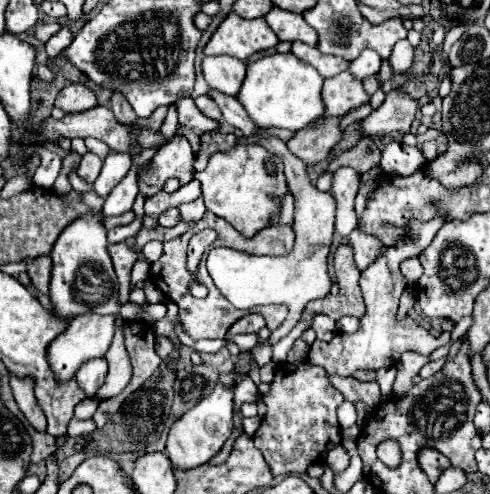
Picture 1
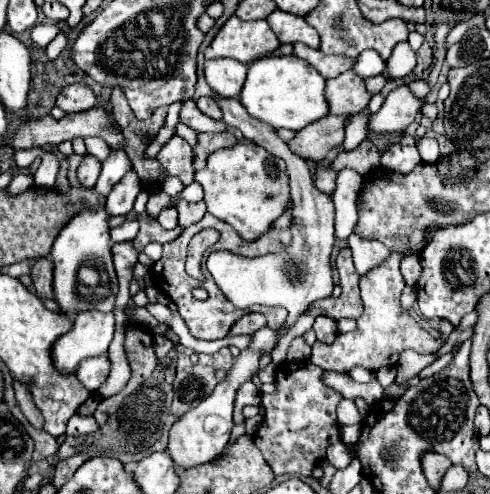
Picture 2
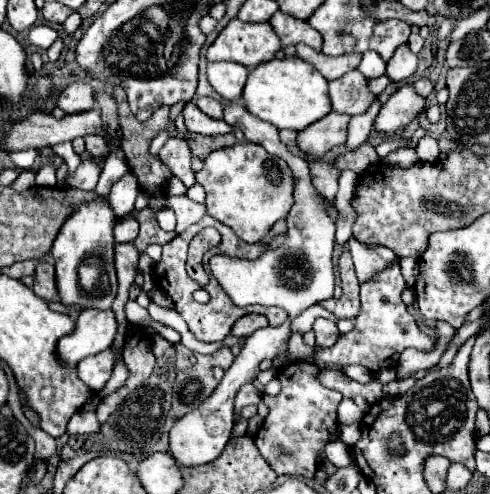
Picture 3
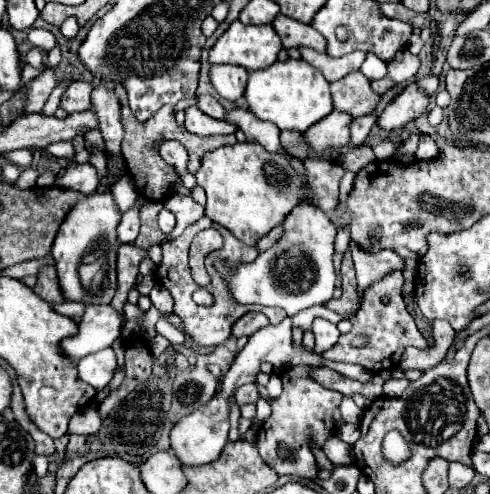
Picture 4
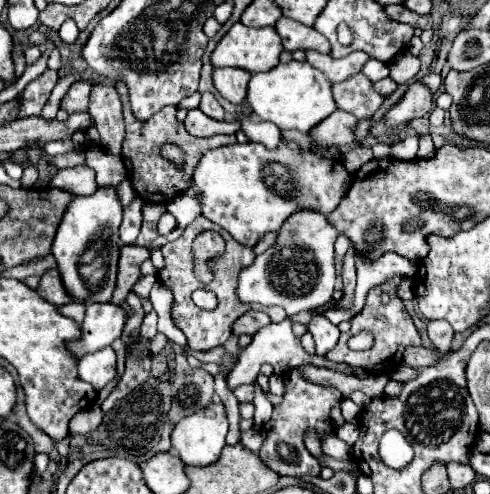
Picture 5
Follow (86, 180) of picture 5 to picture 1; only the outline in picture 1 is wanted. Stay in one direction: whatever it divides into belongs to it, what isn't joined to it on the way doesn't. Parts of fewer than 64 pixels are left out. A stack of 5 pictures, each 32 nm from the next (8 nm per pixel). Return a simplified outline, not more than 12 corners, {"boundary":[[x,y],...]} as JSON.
{"boundary":[[94,152],[82,156],[78,176],[94,182],[104,158]]}

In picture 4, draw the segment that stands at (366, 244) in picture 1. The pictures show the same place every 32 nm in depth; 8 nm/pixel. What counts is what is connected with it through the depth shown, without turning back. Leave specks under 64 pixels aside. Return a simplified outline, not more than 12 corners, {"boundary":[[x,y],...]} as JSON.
{"boundary":[[350,242],[358,276],[358,292],[404,260],[392,250],[364,252]]}

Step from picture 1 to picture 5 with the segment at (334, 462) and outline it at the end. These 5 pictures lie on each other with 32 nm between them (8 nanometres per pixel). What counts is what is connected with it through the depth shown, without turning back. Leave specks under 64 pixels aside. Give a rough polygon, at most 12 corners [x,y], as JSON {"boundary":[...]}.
{"boundary":[[336,434],[322,440],[326,456],[350,462],[350,448]]}

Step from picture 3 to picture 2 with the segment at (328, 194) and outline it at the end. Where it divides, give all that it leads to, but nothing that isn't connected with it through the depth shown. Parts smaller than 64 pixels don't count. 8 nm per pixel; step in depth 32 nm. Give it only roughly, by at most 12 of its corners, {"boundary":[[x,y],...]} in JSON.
{"boundary":[[320,168],[316,188],[324,194],[334,192],[336,172]]}

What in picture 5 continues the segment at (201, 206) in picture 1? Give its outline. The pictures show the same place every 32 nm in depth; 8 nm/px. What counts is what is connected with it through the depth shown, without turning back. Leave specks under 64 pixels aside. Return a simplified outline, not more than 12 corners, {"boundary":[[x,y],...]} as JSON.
{"boundary":[[178,195],[165,204],[177,226],[160,235],[149,248],[173,242],[187,225],[201,216],[201,205],[193,197]]}

